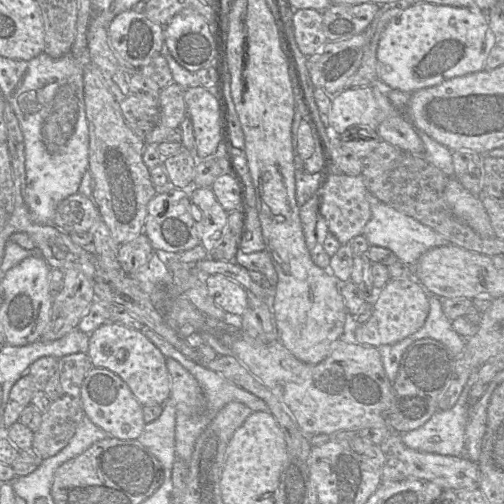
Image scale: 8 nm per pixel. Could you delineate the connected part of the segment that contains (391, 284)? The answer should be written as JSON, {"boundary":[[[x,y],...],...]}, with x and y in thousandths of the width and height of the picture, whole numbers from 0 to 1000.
{"boundary":[[[774,552],[748,589],[736,629],[704,655],[710,683],[742,688],[782,683],[827,659],[851,623],[851,583],[859,581],[847,579],[823,552]]]}

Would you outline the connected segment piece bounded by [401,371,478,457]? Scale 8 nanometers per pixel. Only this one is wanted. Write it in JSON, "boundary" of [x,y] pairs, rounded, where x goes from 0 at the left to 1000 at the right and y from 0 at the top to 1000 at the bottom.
{"boundary":[[[946,738],[935,740],[927,766],[897,810],[869,813],[841,843],[798,861],[798,875],[808,887],[831,897],[921,907],[931,778],[946,756]]]}

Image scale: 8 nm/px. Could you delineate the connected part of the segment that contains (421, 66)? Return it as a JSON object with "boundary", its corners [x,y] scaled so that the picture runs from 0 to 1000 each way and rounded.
{"boundary":[[[825,6],[780,34],[760,60],[746,115],[750,159],[780,179],[817,185],[960,137],[978,91],[966,26],[950,18]]]}

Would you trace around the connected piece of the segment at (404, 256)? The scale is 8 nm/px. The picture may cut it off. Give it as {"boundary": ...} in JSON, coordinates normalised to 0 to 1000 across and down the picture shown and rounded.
{"boundary":[[[734,381],[730,399],[736,415],[736,433],[722,448],[718,466],[734,488],[754,488],[774,494],[794,518],[812,528],[821,532],[831,512],[851,494],[893,482],[861,454],[756,401]]]}

